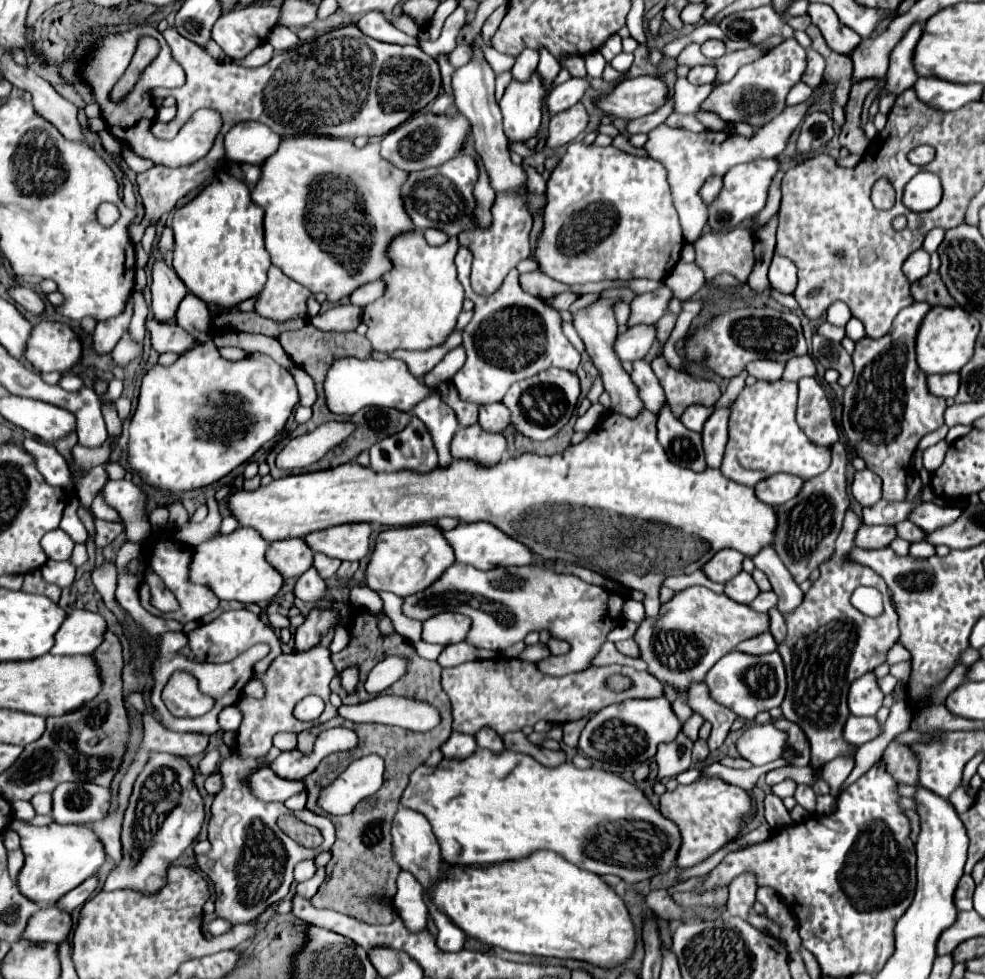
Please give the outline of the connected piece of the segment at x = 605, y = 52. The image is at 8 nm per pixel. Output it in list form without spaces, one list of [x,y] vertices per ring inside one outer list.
[[[614,34],[614,36],[610,36],[608,40],[606,40],[606,44],[600,48],[600,54],[610,62],[616,54],[620,54],[622,52],[622,38],[618,36],[618,34]]]

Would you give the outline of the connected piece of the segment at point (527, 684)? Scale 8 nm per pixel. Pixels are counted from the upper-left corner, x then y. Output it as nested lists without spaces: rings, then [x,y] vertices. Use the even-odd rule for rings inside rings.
[[[518,658],[474,660],[458,664],[454,668],[444,668],[442,688],[452,702],[452,730],[470,736],[474,736],[482,728],[492,728],[498,730],[498,734],[506,734],[508,730],[512,732],[522,730],[524,726],[534,726],[538,720],[546,720],[550,724],[564,724],[580,720],[590,712],[598,712],[604,706],[618,704],[628,698],[658,698],[664,694],[662,682],[658,682],[652,674],[638,672],[626,666],[588,668],[582,672],[554,678],[542,674],[534,662]],[[610,674],[626,674],[632,680],[632,688],[620,694],[612,692],[606,686]]]

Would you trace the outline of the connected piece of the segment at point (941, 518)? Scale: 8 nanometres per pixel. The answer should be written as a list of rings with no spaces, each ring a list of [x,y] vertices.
[[[926,502],[926,504],[918,504],[910,514],[908,514],[908,520],[912,524],[916,524],[918,528],[922,528],[924,532],[930,532],[930,530],[936,530],[938,526],[946,526],[948,522],[954,522],[954,518],[958,518],[960,514],[960,508],[956,506],[938,506],[938,504],[932,504],[932,502]]]

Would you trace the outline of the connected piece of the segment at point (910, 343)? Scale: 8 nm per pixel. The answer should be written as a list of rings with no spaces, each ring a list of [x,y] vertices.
[[[914,302],[904,308],[892,324],[892,330],[882,338],[860,338],[856,342],[852,362],[854,362],[854,378],[844,388],[844,412],[842,412],[842,430],[848,438],[848,444],[856,448],[856,454],[866,462],[866,468],[882,478],[882,498],[890,502],[900,502],[906,496],[906,472],[912,460],[912,454],[920,442],[920,438],[944,424],[946,400],[932,396],[926,390],[926,374],[918,370],[914,358],[914,334],[926,316],[926,302]]]

